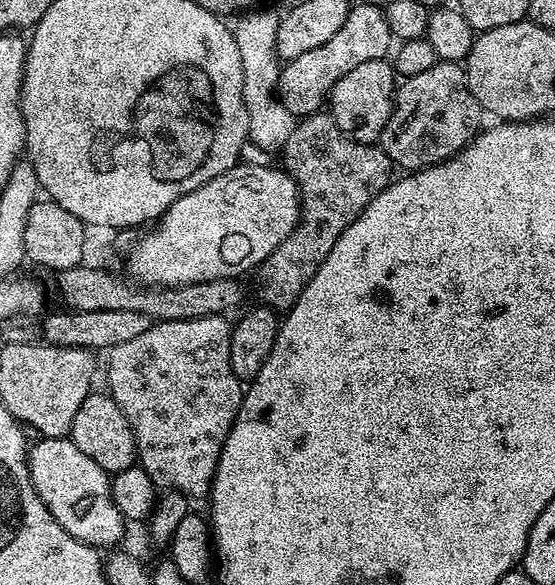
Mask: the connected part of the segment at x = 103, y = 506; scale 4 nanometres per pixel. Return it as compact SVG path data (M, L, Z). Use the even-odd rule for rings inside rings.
M45 437L36 440L28 448L30 477L36 494L40 494L52 518L56 518L56 522L60 522L72 538L99 550L113 549L128 524L122 519L120 510L116 510L116 502L112 502L111 477L69 438Z

